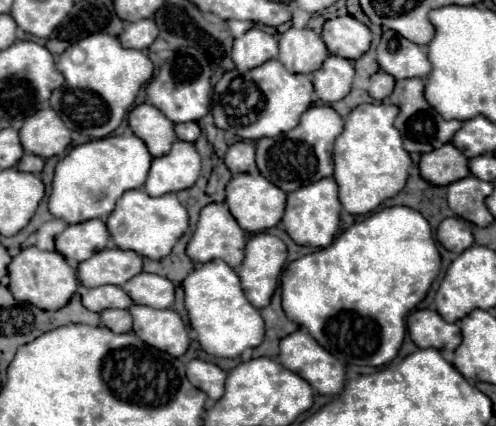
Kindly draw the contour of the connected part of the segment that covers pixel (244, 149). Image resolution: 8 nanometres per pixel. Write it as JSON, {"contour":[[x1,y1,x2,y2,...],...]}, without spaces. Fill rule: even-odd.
{"contour":[[236,142,228,148,224,162,232,174,242,174,242,172,258,174,258,168,254,164,254,152,256,150,252,142]]}

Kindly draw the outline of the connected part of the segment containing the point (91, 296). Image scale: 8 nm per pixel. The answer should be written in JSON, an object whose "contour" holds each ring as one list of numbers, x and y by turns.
{"contour":[[98,286,82,296,82,304,92,312,102,312,108,308,130,308,130,296,118,286]]}

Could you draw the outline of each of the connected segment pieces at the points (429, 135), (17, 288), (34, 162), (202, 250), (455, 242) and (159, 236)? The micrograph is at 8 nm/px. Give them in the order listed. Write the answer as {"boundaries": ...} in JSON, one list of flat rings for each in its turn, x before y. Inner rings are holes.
{"boundaries":[[[408,78,408,80,396,80,396,88,390,96,390,102,400,108,400,114,394,122,398,132,402,134,404,148,408,152,430,152,436,150,452,140,452,136,460,130,460,120,444,120,424,98,424,82,420,78]],[[24,248,8,266,10,292,20,302,30,302,40,310,58,310,68,304,78,288,76,268,72,268,60,252,42,252,38,248]],[[26,152,26,154,22,156,22,160,18,162,18,166,16,166,16,168,18,168,18,170,22,170,22,172,40,174,40,172,42,172,42,168,44,168,44,160,42,160,40,156,36,156,36,154]],[[208,204,202,208,196,232,192,240,186,246,186,254,194,262,208,262,208,260,224,260,228,266,236,268,244,260,244,246,246,246,246,234,244,230,236,224,234,216,228,212,228,206,222,204]],[[458,216,442,220,438,230,436,230,436,238,446,250,452,250,456,254,464,252,466,248,470,248,474,244,470,224]],[[132,190,124,192,124,196,118,200,114,212,106,220,112,240,118,248,140,252,140,256,148,256,152,260,160,260,170,254,176,240,186,232,188,228,188,212,178,202,176,194,164,194,164,196,148,196,144,190]]]}

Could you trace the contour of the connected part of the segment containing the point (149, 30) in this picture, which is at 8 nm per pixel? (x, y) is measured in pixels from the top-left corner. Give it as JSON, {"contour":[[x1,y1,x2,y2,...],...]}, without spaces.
{"contour":[[152,18,138,20,132,24,126,24,124,32,118,36,118,40,124,44,124,48,136,48,146,50,158,36,158,26]]}

